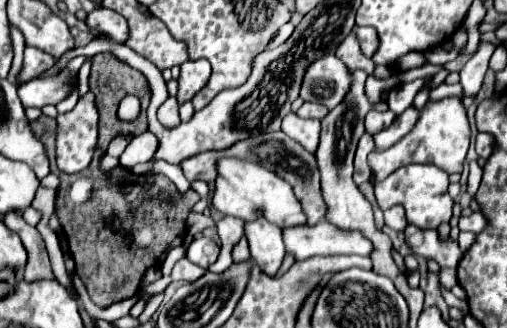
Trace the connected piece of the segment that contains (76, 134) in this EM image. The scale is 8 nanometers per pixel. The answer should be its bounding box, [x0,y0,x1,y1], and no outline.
[57,92,99,172]

